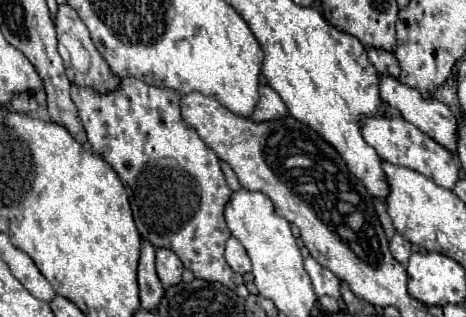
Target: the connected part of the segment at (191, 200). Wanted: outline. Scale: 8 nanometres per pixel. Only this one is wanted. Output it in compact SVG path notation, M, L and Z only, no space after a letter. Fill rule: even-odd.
M123 78L123 88L119 88L119 92L111 92L111 96L95 96L95 92L87 92L87 88L71 86L71 100L77 106L87 132L87 142L121 178L129 194L139 234L155 248L171 248L195 278L215 280L227 284L227 288L239 286L243 282L241 274L233 272L223 258L225 242L231 236L223 220L223 210L231 190L219 168L217 154L207 148L199 134L183 122L179 106L181 94L171 88L149 86L139 78Z

